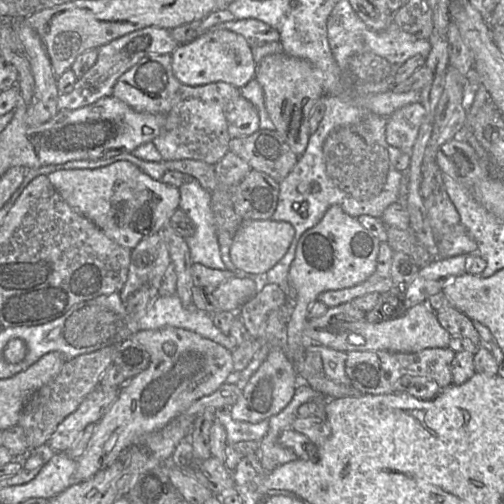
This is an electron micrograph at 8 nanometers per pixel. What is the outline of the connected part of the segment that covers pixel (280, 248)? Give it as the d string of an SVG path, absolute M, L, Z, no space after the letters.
M243 220L232 240L231 260L239 270L249 274L263 275L286 254L294 235L294 227L286 221Z

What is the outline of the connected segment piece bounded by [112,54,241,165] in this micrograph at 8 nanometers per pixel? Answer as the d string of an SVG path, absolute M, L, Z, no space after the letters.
M164 54L145 57L132 66L119 77L112 96L138 112L166 116L166 126L152 141L162 161L192 159L215 165L229 151L231 140L224 106L240 93L239 88L226 82L195 87L182 84L173 74L171 54Z

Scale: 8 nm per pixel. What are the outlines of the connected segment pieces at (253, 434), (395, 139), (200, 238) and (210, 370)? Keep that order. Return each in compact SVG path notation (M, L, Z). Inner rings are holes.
M230 408L219 409L216 412L217 419L227 433L227 444L240 441L259 442L269 431L269 420L265 419L258 423L235 421L230 415Z
M421 102L408 104L394 111L387 118L387 143L410 155L424 114L425 109Z
M198 180L183 183L180 187L180 209L195 225L195 232L185 238L190 250L192 263L208 268L227 270L222 261L211 210L211 193Z
M164 327L157 330L142 330L136 332L132 337L128 338L135 340L139 344L143 345L150 355L150 363L149 366L138 375L133 377L131 380L127 380L127 382L120 387L119 393L117 398L113 401L113 403L109 406L106 413L102 416L102 418L95 423L93 434L91 439L89 440L87 447L83 453L83 455L77 459L77 467L75 473L73 475L73 484L81 483L88 480L98 471L106 468L107 466L111 465L114 461L118 459L123 451L125 451L128 447L133 444L133 440L136 439L138 436L147 434L150 432L154 432L155 430L159 430L167 425L172 419L176 418L180 414L182 414L187 408L189 408L193 402L213 393L217 388L219 388L224 382L227 381L228 377L232 378L232 373L234 372L233 366L233 359L232 359L232 352L222 345L208 339L202 337L201 335L177 327Z

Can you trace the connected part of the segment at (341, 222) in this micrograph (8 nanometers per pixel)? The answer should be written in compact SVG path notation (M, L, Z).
M332 205L321 221L306 230L296 246L295 257L292 261L288 281L294 292L294 311L287 327L286 354L293 362L298 379L310 385L314 390L324 394L329 399L346 396L361 396L364 393L351 383L344 385L335 383L322 373L310 373L305 367L304 329L309 320L308 309L325 291L340 290L353 287L368 279L376 269L380 247L379 239L362 226L357 218L345 213L339 205Z

